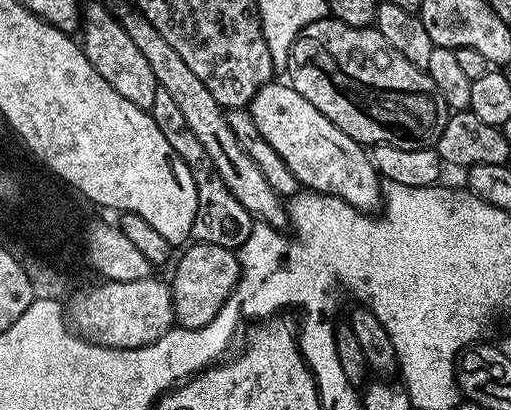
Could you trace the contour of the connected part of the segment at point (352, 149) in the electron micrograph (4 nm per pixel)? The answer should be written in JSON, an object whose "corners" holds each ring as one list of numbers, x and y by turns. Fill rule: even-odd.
{"corners":[[274,79,268,85,258,91,253,96,253,101,247,106,251,119,254,120,255,127,259,129,259,134,275,149,275,154,283,159,283,163,290,168,301,187,314,193,325,193,329,197,343,199,351,207,360,209,362,213,372,214,373,208,380,206,383,201,383,181,379,176,373,158,367,152,366,146,359,144,355,139,343,135,327,115,323,115,299,91,295,91,292,85,282,83]]}

